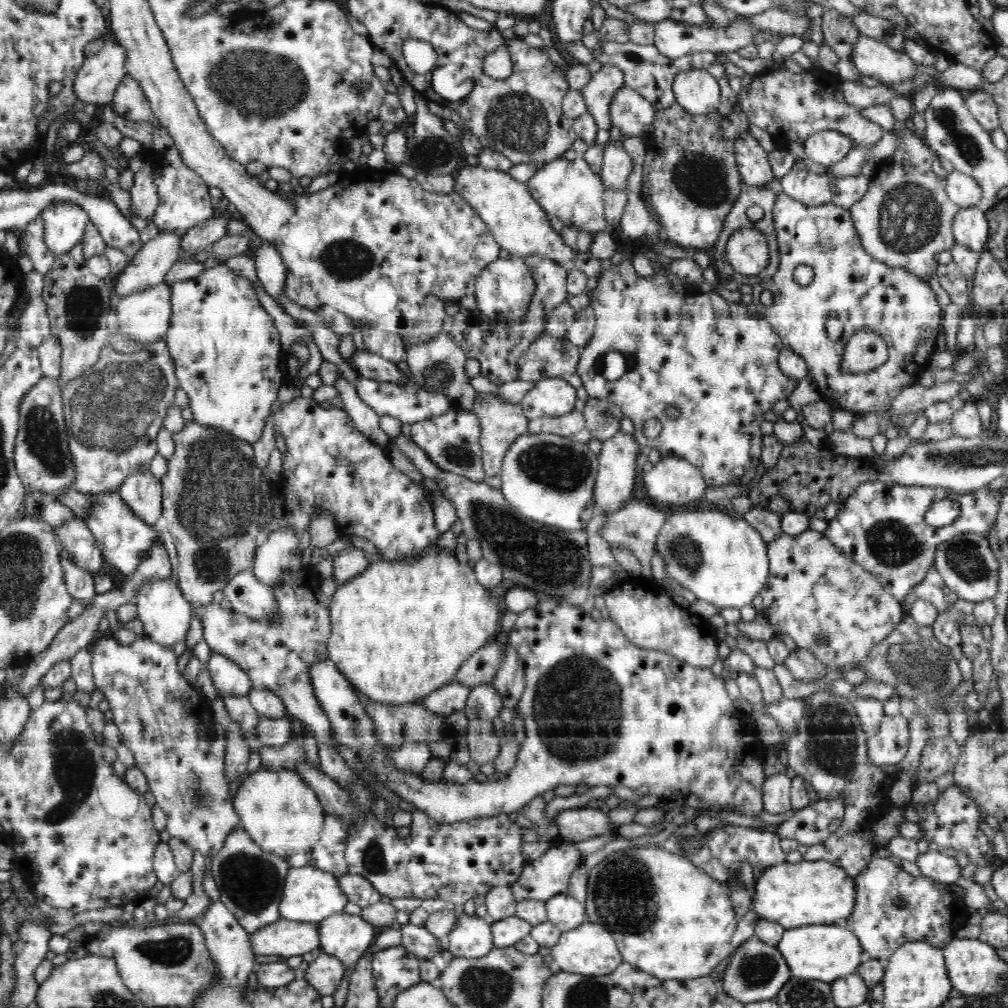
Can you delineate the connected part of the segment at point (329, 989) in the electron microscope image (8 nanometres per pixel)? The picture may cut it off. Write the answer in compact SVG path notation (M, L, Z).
M322 952L306 969L306 979L321 996L330 996L344 978L345 966L338 958Z

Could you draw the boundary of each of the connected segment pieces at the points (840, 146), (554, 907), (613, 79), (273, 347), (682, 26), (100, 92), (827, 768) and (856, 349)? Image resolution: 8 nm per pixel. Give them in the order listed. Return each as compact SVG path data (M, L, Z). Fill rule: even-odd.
M823 130L811 134L804 142L805 154L824 167L841 161L851 151L855 142L836 130Z
M565 893L549 898L545 906L548 921L554 923L562 932L574 930L587 920L585 903Z
M602 65L590 78L588 86L580 92L588 112L596 119L599 128L609 130L612 124L610 102L616 89L625 86L624 73L614 65Z
M220 264L215 267L204 269L204 272L200 272L198 276L183 280L180 282L173 282L170 285L172 292L172 318L170 318L170 328L166 332L164 340L168 350L174 360L175 374L178 378L179 386L188 395L189 406L193 412L193 418L206 428L207 431L222 430L223 434L240 438L243 442L254 444L262 436L266 420L270 416L271 407L276 400L278 389L282 384L288 384L290 380L282 372L282 346L280 342L280 334L274 324L274 320L268 315L268 312L264 310L260 301L258 300L251 282L244 278L240 274L236 274L231 268L228 268L225 264Z
M733 15L733 23L730 23L726 29L718 25L704 27L696 24L681 23L672 19L664 19L660 22L655 22L653 44L658 47L662 54L670 58L678 58L700 51L713 53L734 52L738 48L754 45L754 38L756 38L758 33L758 29L752 25L752 21L744 15Z
M104 41L102 50L89 56L74 78L74 93L86 104L108 105L117 86L127 80L126 49L114 41Z
M824 689L805 698L802 722L796 727L795 734L786 735L782 743L787 764L812 786L820 801L841 800L845 803L845 816L838 830L826 841L810 846L803 859L834 863L852 877L878 858L873 828L886 820L888 810L896 809L890 802L889 792L900 774L898 764L881 768L870 762L867 737L861 730L852 700Z
M859 331L846 346L841 368L847 374L866 374L889 360L886 342L872 331Z

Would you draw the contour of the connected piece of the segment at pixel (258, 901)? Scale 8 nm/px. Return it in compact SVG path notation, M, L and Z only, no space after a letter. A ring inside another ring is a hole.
M243 829L230 832L222 850L210 862L210 874L220 891L220 901L249 934L281 920L279 902L290 868L285 860L253 842Z

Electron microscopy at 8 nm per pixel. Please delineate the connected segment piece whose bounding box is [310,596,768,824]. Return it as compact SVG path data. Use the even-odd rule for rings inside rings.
M564 596L562 598L542 597L537 605L519 612L515 625L508 634L503 636L514 647L516 654L519 656L525 685L518 704L523 721L525 722L525 740L520 744L514 768L506 771L507 777L504 779L496 780L490 778L489 781L484 783L477 782L474 779L465 784L450 783L446 780L434 783L418 775L404 773L401 770L393 768L389 764L389 758L387 758L388 746L375 737L372 719L368 716L364 706L360 704L354 686L348 682L346 675L342 674L335 662L330 659L323 660L322 658L322 660L316 660L312 664L312 668L310 668L314 695L316 695L318 703L322 705L322 709L324 709L324 713L326 713L326 717L330 721L333 736L336 740L352 748L357 756L363 754L361 761L366 766L366 769L372 771L377 776L378 782L383 783L386 788L399 795L402 800L412 803L417 810L424 812L429 818L441 824L453 824L454 822L469 820L470 818L496 816L503 813L510 814L523 809L533 798L542 796L546 791L554 790L560 785L588 785L589 788L596 786L608 786L610 788L628 787L640 792L643 796L652 794L657 799L660 798L660 800L669 798L673 793L682 792L685 796L684 799L688 798L691 794L695 794L707 801L714 810L724 808L735 814L746 816L760 816L764 811L762 788L767 778L762 771L761 764L764 762L764 758L768 752L767 747L754 735L753 721L747 721L747 717L743 716L733 704L734 702L730 699L724 687L724 679L721 676L716 677L710 668L690 666L688 663L680 661L679 658L663 650L640 648L626 638L621 628L612 619L605 620L602 617L595 620L590 613L586 613L582 609L582 606L569 605L565 601Z

